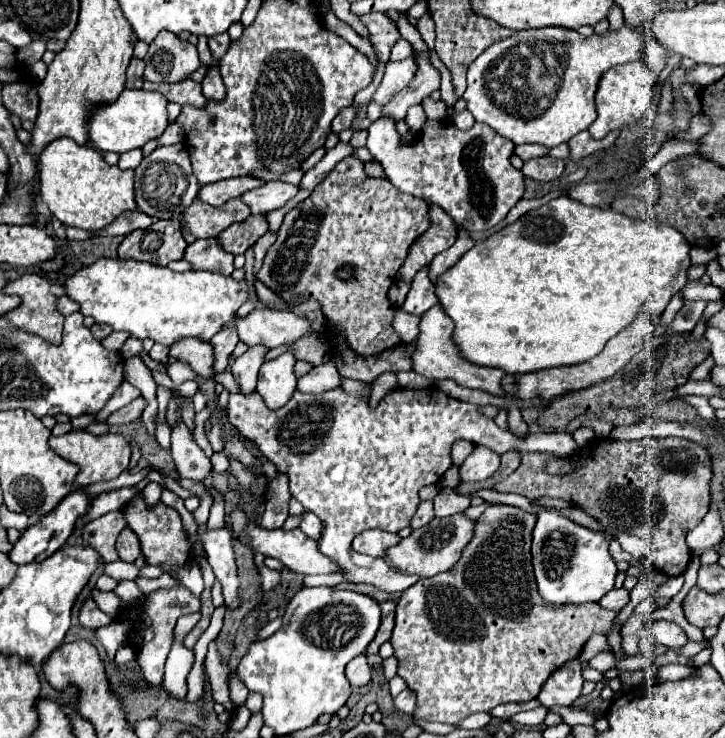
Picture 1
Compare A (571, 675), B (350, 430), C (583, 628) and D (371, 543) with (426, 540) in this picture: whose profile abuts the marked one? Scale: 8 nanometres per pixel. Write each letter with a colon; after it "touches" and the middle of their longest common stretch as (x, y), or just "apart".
A: apart
B: touches (398, 570)
C: touches (456, 562)
D: touches (389, 547)

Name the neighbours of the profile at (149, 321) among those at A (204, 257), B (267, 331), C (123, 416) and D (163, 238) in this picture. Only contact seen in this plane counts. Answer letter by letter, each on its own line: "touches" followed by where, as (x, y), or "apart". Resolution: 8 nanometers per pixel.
A: touches (201, 269)
B: touches (228, 320)
C: apart
D: touches (142, 261)

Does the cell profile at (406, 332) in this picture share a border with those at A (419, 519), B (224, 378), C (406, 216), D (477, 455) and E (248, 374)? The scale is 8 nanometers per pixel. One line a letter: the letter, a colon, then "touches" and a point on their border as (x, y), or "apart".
A: apart
B: apart
C: touches (394, 328)
D: apart
E: apart

